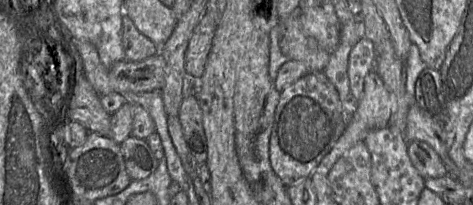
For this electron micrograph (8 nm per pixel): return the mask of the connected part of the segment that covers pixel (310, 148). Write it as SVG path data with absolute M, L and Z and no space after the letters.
M324 71L309 72L280 91L269 141L269 159L282 183L288 187L310 177L348 124L339 93Z

